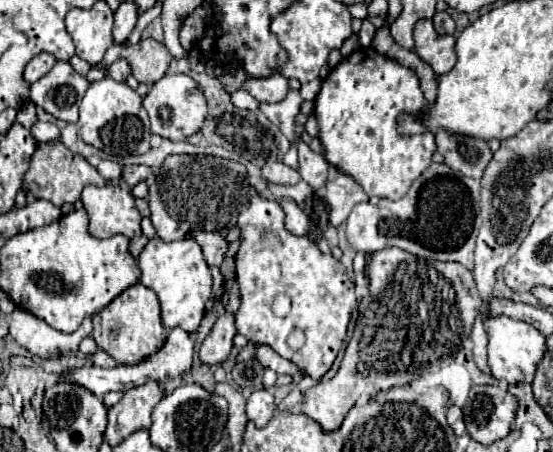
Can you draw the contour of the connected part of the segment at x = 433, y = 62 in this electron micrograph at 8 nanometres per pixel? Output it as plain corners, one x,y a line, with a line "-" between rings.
421,21
415,27
415,53
425,59
437,75
449,73
455,63
455,35
439,35
433,29
433,21

